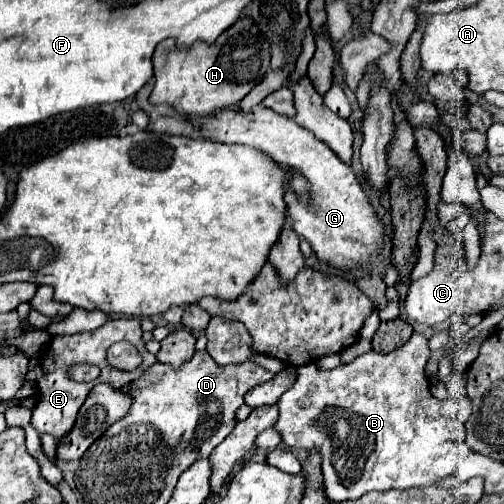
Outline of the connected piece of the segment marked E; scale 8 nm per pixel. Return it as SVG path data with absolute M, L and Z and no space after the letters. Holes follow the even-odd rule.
M120 318L120 320L108 320L106 324L102 324L98 330L94 332L84 332L84 334L72 334L72 336L54 336L42 356L42 370L44 370L44 376L36 382L36 388L38 388L38 402L36 402L36 408L32 412L32 424L36 426L36 430L42 434L42 432L50 432L56 440L62 438L62 434L66 434L66 430L70 430L70 426L74 426L74 420L76 420L76 414L80 410L80 406L84 404L88 392L92 390L94 382L86 382L86 384L80 384L80 382L74 382L68 378L66 370L70 364L80 364L80 362L88 362L88 364L98 364L98 368L102 370L100 376L94 380L94 382L102 382L102 380L112 380L112 386L114 388L124 388L128 386L130 382L134 382L134 378L140 378L142 372L148 370L150 364L156 364L156 356L150 354L142 342L142 328L140 328L140 320L136 318ZM120 340L130 340L134 342L134 346L138 349L138 352L142 354L142 364L132 370L132 372L124 372L124 370L118 370L114 366L110 366L106 362L106 350L120 342Z

